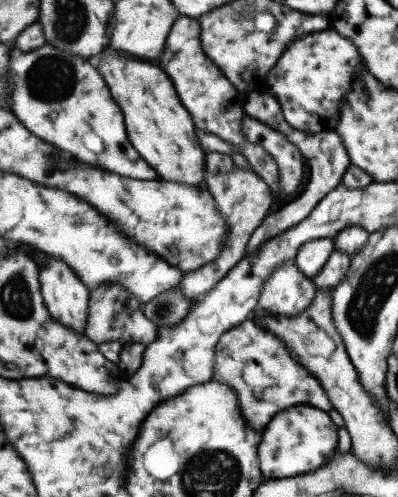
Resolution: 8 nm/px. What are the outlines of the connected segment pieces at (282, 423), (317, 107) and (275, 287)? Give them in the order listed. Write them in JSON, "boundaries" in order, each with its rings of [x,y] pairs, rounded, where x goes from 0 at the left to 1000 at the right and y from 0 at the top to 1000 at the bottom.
{"boundaries":[[[[741,817],[696,833],[666,865],[666,893],[656,893],[651,901],[663,964],[746,960],[827,934],[849,901],[847,865],[822,829],[807,829],[796,821]]],[[[837,56],[761,72],[746,80],[726,105],[716,105],[706,129],[676,145],[681,165],[671,161],[676,187],[701,199],[719,243],[746,260],[774,268],[837,264],[852,241],[854,205],[867,197],[887,149],[917,137],[907,107],[887,80],[849,66]]],[[[744,521],[696,533],[656,586],[653,622],[741,638],[776,620],[794,596],[794,573],[766,555]]]]}

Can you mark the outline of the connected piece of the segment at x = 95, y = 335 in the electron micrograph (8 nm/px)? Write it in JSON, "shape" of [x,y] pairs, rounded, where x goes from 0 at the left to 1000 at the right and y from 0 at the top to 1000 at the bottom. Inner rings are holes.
{"shape":[[[259,569],[254,577],[224,584],[231,608],[224,608],[224,652],[216,674],[246,694],[284,684],[304,684],[312,692],[354,688],[384,692],[399,680],[399,654],[364,632],[357,608],[319,586],[304,569]]]}

